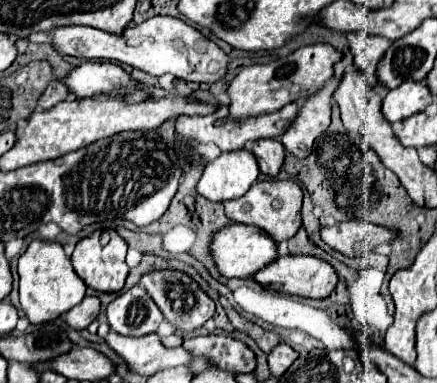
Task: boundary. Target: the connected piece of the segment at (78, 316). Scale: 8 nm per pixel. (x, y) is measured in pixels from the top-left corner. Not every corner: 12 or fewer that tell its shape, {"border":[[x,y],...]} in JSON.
{"border":[[88,295],[66,313],[66,323],[86,329],[100,313],[100,299]]}

